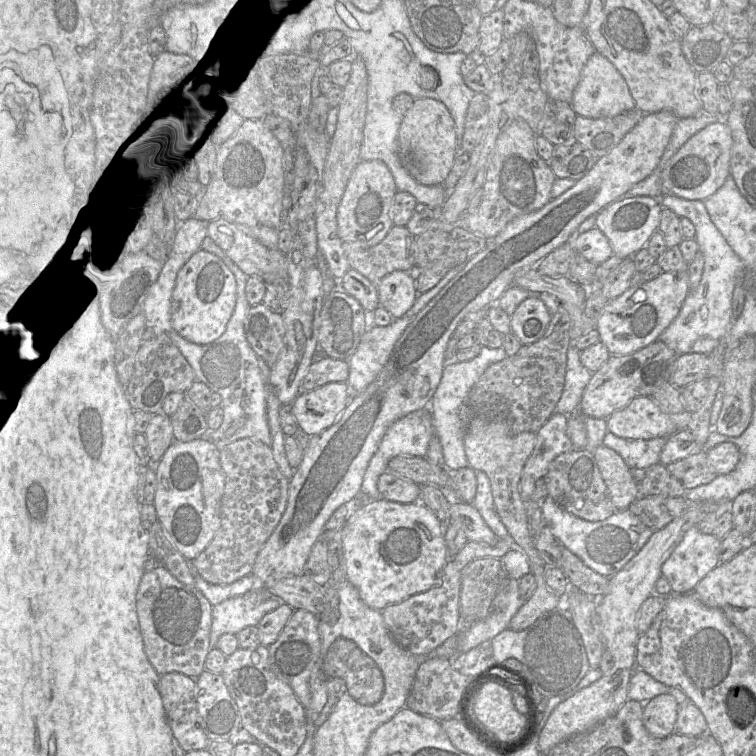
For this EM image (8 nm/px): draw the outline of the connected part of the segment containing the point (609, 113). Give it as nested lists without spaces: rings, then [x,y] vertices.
[[[598,52],[588,59],[573,92],[571,107],[577,116],[598,119],[615,117],[636,107],[627,83],[615,66]]]

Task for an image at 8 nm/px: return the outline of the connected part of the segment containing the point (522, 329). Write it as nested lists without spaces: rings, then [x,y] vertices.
[[[531,295],[511,315],[511,332],[522,345],[532,344],[543,337],[551,316],[539,297]]]

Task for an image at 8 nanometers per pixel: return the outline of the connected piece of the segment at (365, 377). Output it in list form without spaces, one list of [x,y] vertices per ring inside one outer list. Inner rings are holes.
[[[405,315],[387,326],[369,325],[357,349],[348,359],[349,402],[376,379],[412,318]]]

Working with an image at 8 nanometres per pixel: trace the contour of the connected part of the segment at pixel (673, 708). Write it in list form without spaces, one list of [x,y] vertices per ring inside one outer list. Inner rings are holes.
[[[661,694],[643,703],[643,723],[648,733],[657,739],[673,734],[678,708],[671,694]]]

